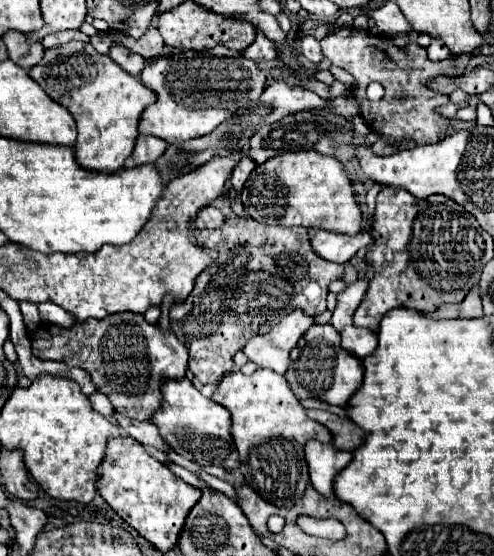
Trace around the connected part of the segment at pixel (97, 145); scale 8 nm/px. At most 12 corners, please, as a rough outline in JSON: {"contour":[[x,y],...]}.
{"contour":[[80,41],[28,73],[78,125],[84,169],[122,169],[156,93]]}

